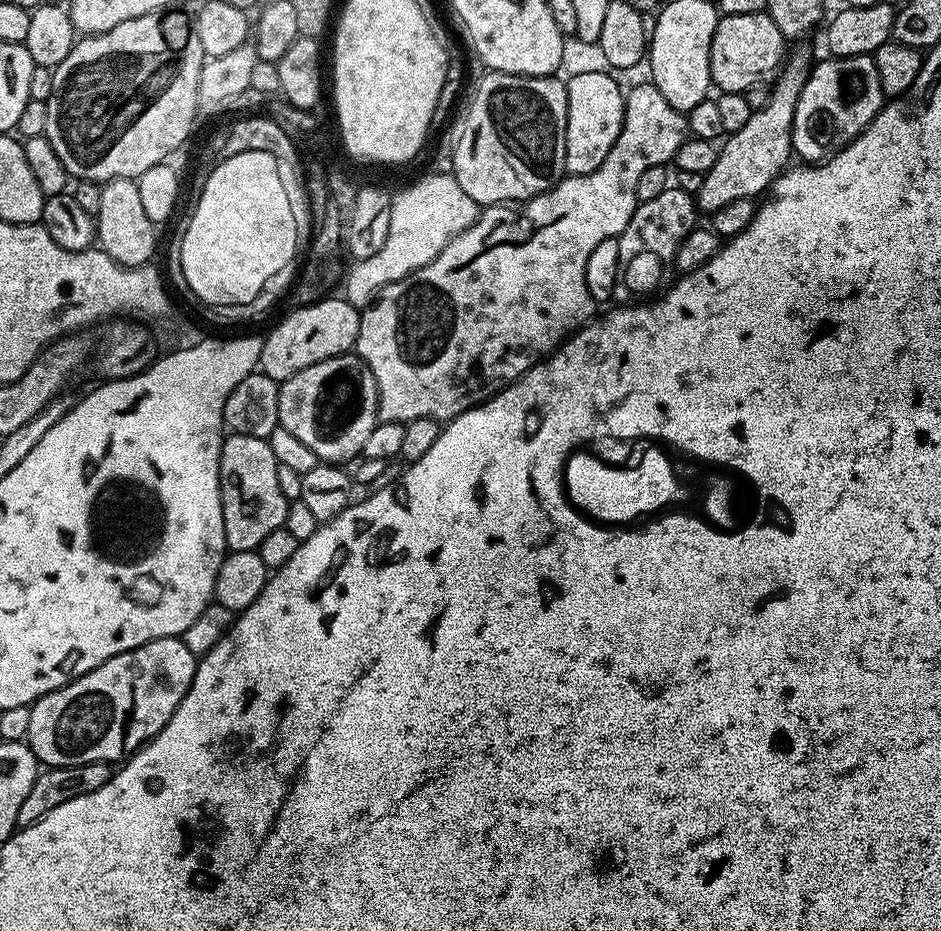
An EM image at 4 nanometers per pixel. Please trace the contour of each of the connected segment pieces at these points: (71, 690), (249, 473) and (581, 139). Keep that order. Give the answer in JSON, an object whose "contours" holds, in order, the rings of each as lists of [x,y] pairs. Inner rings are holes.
{"contours":[[[[180,636],[158,638],[134,650],[126,650],[78,679],[63,684],[58,690],[40,696],[30,707],[30,730],[26,743],[37,761],[49,768],[78,766],[95,760],[123,761],[170,722],[174,710],[178,710],[182,698],[190,690],[197,663],[198,657],[186,650]]],[[[233,432],[223,437],[220,446],[220,501],[222,502],[222,526],[224,546],[228,552],[254,552],[273,531],[284,527],[289,501],[278,487],[278,464],[274,450],[267,440],[250,438],[246,434]]],[[[580,72],[577,76],[567,77],[568,117],[564,170],[569,176],[581,176],[598,170],[622,130],[625,93],[622,88],[620,92],[620,84],[614,77],[607,76],[612,74],[604,72]]]]}

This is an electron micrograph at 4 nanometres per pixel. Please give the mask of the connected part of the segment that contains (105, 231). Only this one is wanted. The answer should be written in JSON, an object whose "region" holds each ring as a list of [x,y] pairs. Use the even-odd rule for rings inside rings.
{"region":[[[110,180],[100,189],[102,202],[94,213],[96,240],[101,252],[110,254],[124,268],[137,268],[149,263],[156,252],[157,225],[146,218],[146,209],[138,194],[135,180]]]}

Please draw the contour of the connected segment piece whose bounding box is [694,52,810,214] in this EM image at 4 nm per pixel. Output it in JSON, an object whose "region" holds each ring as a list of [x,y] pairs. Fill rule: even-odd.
{"region":[[[796,52],[792,56],[791,53],[785,59],[780,75],[771,85],[772,92],[765,108],[753,111],[750,122],[746,122],[742,130],[731,133],[719,145],[714,166],[710,166],[710,170],[704,173],[702,186],[694,194],[696,207],[701,213],[711,214],[722,210],[722,206],[738,198],[756,198],[767,193],[777,176],[789,167],[788,159],[793,159],[794,156],[794,106],[798,106],[798,94],[802,94],[802,86],[806,86],[809,71],[807,54]]]}

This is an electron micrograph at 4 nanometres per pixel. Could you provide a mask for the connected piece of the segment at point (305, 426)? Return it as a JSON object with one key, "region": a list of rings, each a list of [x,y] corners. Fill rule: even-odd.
{"region":[[[345,354],[314,362],[289,380],[279,381],[279,386],[279,427],[306,442],[317,461],[339,465],[344,462],[340,460],[355,461],[363,453],[366,438],[378,422],[378,405],[374,374],[362,357]]]}

